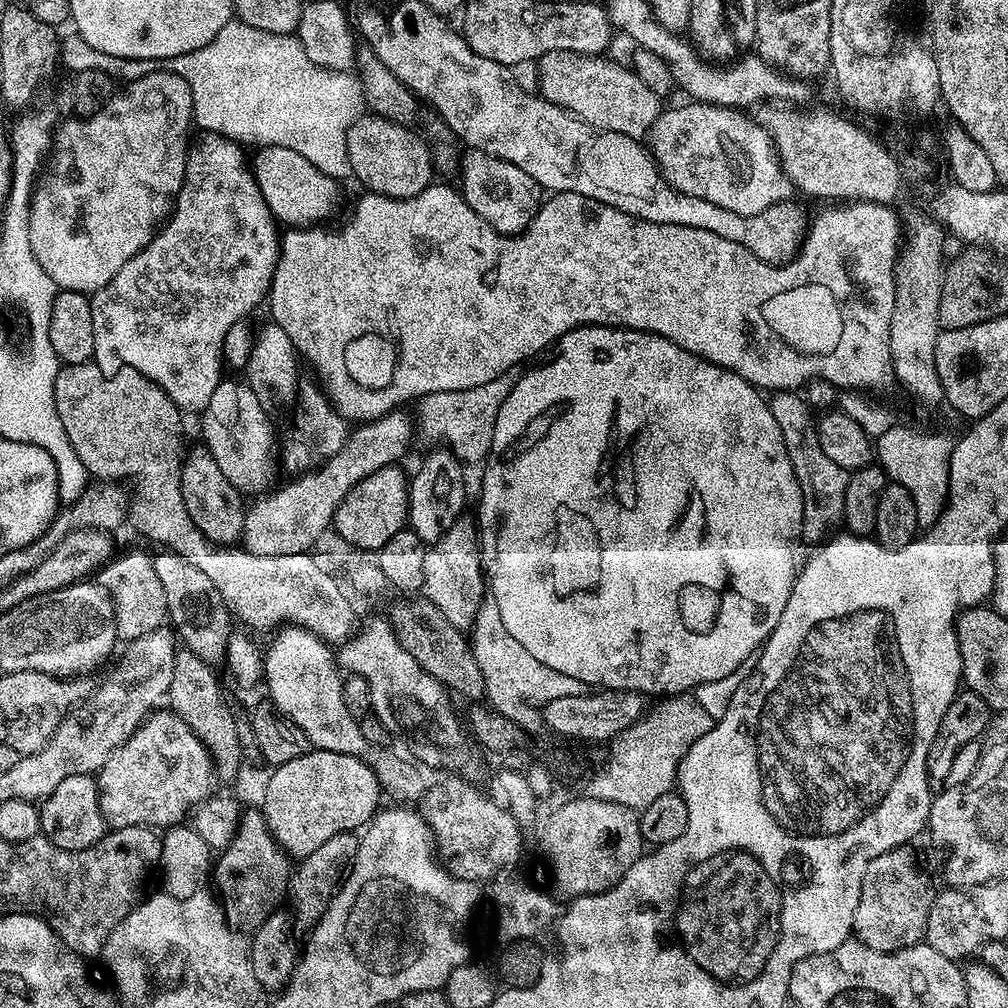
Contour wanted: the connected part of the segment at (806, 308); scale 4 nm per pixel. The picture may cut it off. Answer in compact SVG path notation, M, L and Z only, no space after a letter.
M433 182L426 190L401 200L372 192L372 216L360 216L360 212L368 208L368 200L360 196L351 209L356 213L356 224L348 222L348 228L337 227L333 232L327 232L324 226L292 226L287 229L288 233L285 231L281 235L280 257L266 297L267 307L272 307L271 319L290 334L290 342L294 342L297 353L303 359L305 356L309 366L316 371L315 379L324 389L324 395L348 422L379 420L387 417L391 408L407 400L412 402L417 397L435 392L468 390L499 376L507 376L519 360L528 360L543 348L551 349L560 337L583 324L609 324L611 328L653 332L666 338L669 345L682 346L682 350L690 350L694 355L746 378L746 382L761 390L800 390L809 380L825 380L837 390L866 390L862 388L876 388L893 379L890 318L894 314L896 259L902 247L902 220L892 213L889 205L861 200L828 206L825 212L811 217L810 231L795 259L783 266L773 266L752 256L745 246L720 238L710 230L642 221L574 193L549 195L520 235L504 236L477 212L470 210L463 195L453 185L452 188L448 184Z

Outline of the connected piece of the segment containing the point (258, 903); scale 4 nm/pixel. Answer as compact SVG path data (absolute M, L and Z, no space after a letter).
M259 807L243 809L231 843L219 853L212 868L212 882L216 884L228 925L242 932L246 922L266 921L283 905L284 896L286 900L291 875L291 859L277 843L263 811Z

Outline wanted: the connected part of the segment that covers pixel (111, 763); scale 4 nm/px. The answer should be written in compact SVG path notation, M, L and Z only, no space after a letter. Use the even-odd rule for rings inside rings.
M166 710L153 711L149 717L131 735L124 740L122 746L116 747L110 758L106 760L100 771L96 774L99 786L99 804L107 823L111 829L128 828L130 825L142 825L144 827L169 828L183 823L184 816L187 816L196 808L199 802L203 801L213 789L212 778L214 780L214 765L212 755L209 753L205 744L194 734L193 730L184 723L180 715L175 711Z

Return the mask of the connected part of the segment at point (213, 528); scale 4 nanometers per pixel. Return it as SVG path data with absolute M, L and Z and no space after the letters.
M198 448L198 451L185 457L181 465L180 485L190 518L194 519L196 526L202 526L206 530L205 537L208 540L218 546L228 546L241 537L246 511L245 504L242 504L242 494L222 474L207 451Z

